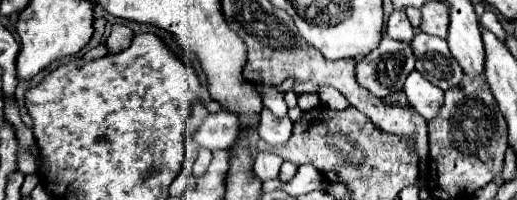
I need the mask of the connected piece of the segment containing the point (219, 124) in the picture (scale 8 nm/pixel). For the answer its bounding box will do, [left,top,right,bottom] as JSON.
[191,111,241,151]

